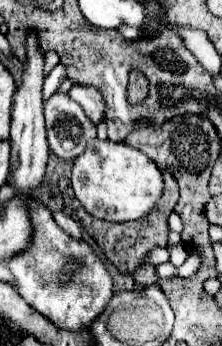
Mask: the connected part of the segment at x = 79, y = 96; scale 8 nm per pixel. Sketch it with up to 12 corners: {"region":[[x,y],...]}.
{"region":[[75,84],[69,96],[85,116],[105,122],[105,96],[97,88]]}

